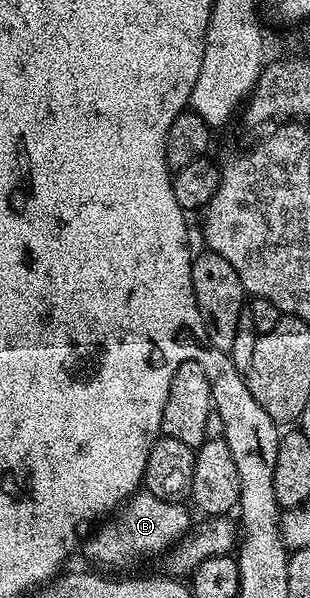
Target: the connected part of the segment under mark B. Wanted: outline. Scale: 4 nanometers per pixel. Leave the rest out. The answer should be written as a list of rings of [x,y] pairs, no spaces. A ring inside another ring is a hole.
[[[136,491],[119,505],[114,516],[107,519],[112,521],[104,520],[104,525],[84,545],[82,542],[81,553],[83,549],[89,560],[100,561],[103,565],[127,565],[138,557],[159,553],[163,548],[166,550],[192,528],[192,510],[185,506],[178,501],[157,499],[157,495],[146,491]]]

